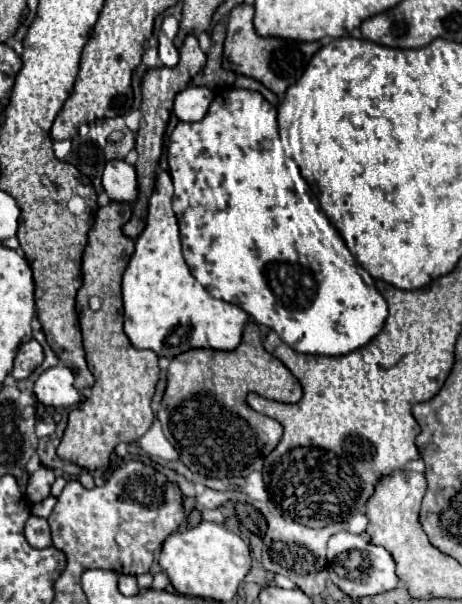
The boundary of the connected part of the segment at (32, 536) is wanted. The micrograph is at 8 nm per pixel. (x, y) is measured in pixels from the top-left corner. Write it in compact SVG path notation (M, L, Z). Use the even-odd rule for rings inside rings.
M30 515L30 519L26 521L26 539L32 547L36 549L44 549L44 547L50 547L52 545L52 537L50 537L50 527L48 527L48 521L42 519L42 517L36 517L36 515Z

